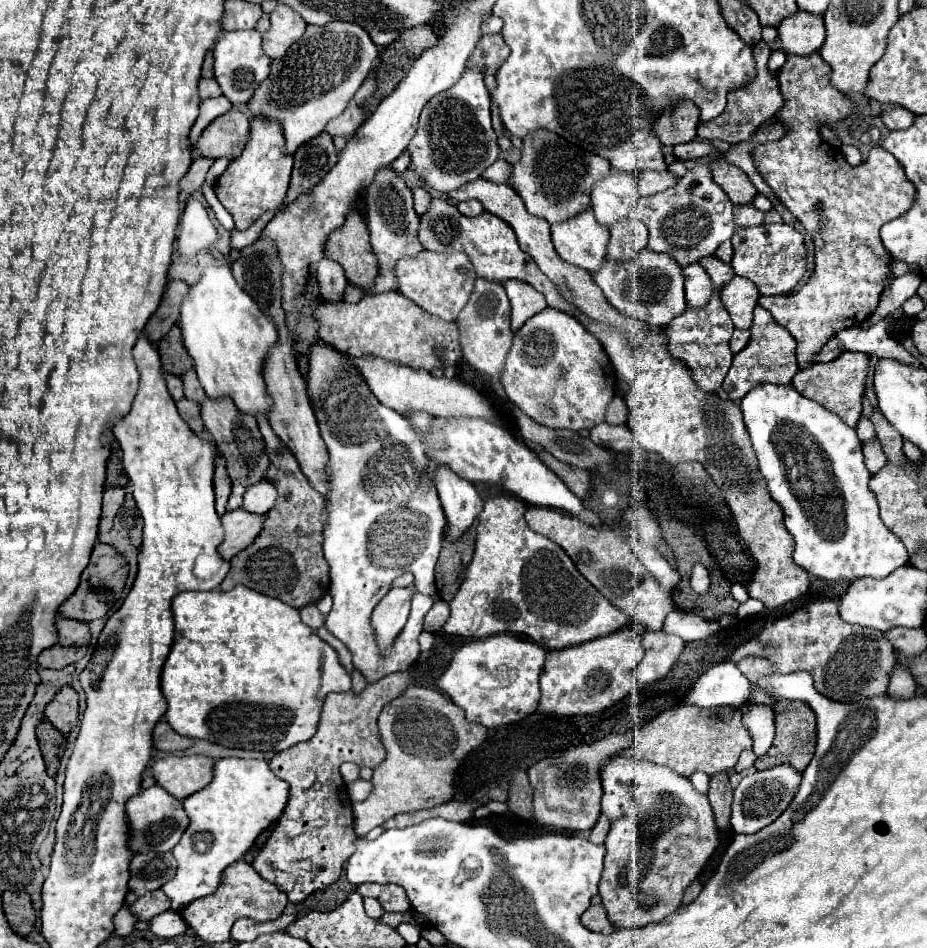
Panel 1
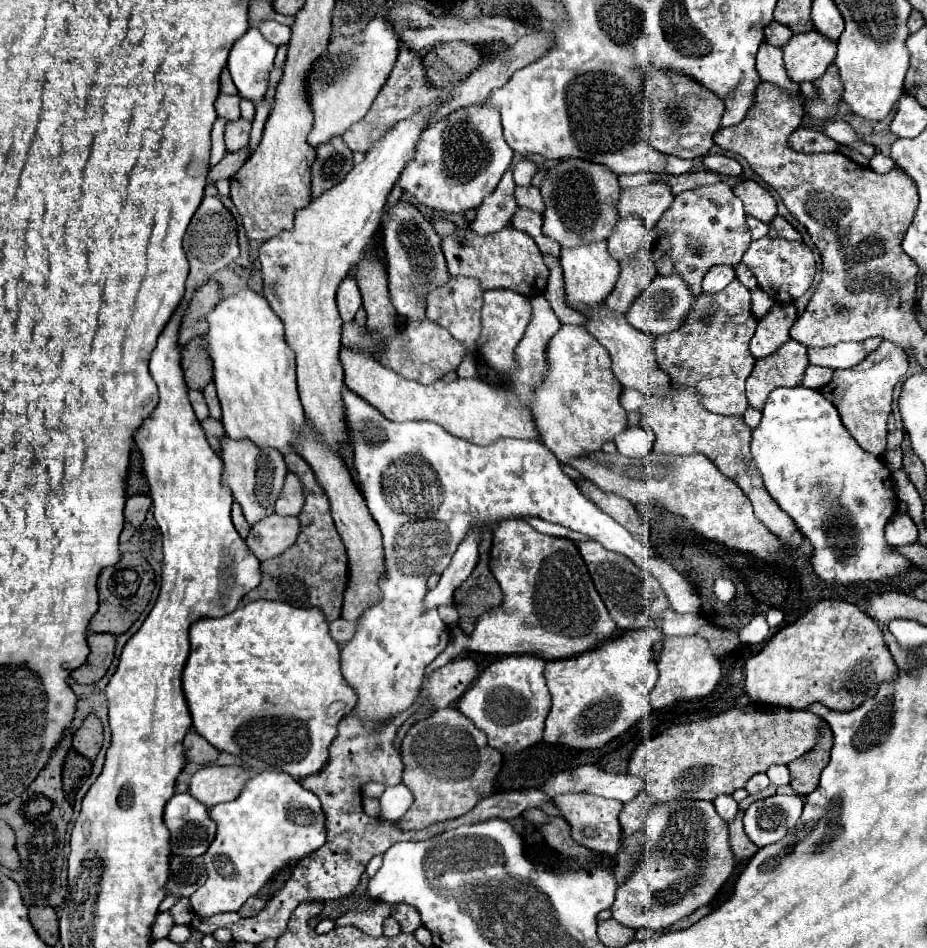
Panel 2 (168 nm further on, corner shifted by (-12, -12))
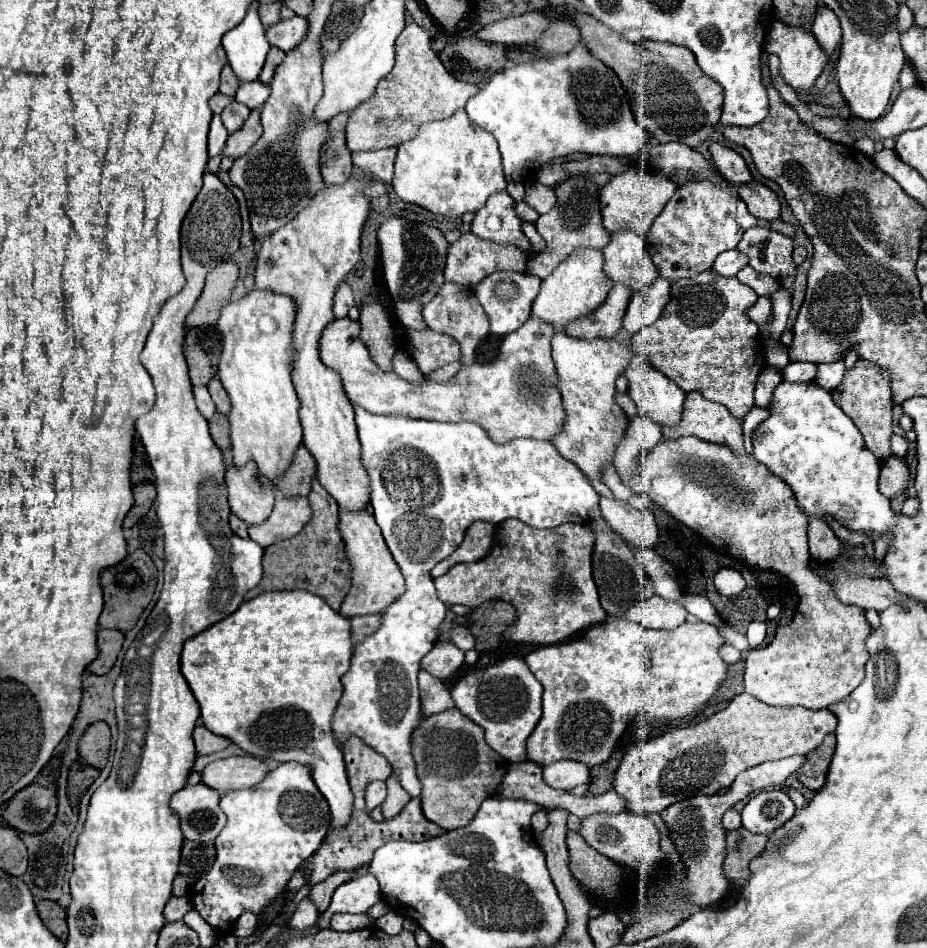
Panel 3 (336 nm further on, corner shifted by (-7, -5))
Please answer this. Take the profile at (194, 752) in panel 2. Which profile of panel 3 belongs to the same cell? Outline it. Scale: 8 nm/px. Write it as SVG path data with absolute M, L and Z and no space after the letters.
M201 721L197 723L195 731L193 731L193 741L195 741L195 749L199 755L209 755L209 753L217 753L217 751L223 751L229 741L225 737L219 737L207 729L203 729Z

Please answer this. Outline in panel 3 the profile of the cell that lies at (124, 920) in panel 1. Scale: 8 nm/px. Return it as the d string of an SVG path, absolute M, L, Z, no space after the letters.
M171 897L163 909L165 913L165 923L171 923L171 921L179 921L183 919L183 915L187 911L191 911L191 903L189 903L189 897Z

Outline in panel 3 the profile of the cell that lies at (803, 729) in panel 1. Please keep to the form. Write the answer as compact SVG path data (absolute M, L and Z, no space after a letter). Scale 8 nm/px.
M829 733L823 743L819 745L819 749L811 751L805 757L805 763L799 767L797 771L797 779L803 787L817 791L823 783L825 783L825 773L827 773L827 765L831 761L831 755L835 751L835 735Z

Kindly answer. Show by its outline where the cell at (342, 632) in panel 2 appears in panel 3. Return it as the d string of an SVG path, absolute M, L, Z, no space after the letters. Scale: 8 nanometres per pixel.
M359 615L359 617L349 617L351 623L351 641L359 643L365 635L373 633L379 627L381 615Z

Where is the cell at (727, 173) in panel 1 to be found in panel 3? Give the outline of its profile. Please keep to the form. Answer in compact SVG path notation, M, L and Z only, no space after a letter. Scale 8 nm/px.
M749 181L737 187L739 197L747 203L747 209L751 215L755 215L757 219L765 219L765 221L775 221L781 213L781 205L777 195L765 187L759 181Z

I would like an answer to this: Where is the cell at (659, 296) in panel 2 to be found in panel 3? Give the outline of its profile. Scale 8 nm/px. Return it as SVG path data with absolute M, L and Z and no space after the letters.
M657 277L651 287L635 293L623 317L623 329L629 333L639 333L643 327L653 325L661 317L667 301L671 299L669 287L671 283L667 279Z

